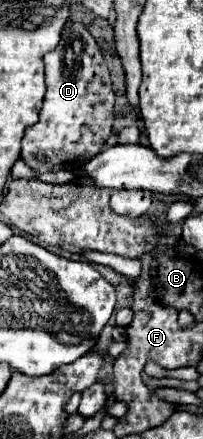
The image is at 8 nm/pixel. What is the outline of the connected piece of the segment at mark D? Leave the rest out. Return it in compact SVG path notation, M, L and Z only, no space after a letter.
M81 23L63 29L59 45L45 55L45 85L43 109L39 121L25 131L21 159L35 171L79 171L111 135L115 103L103 53Z

